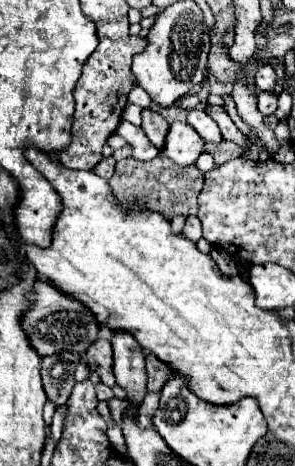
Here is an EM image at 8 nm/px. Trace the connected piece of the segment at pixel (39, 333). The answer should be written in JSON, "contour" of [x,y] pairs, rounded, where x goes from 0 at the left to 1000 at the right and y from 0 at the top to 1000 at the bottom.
{"contour":[[[129,597],[122,614],[115,614],[115,631],[102,635],[102,644],[115,652],[88,670],[95,678],[81,682],[75,700],[88,704],[88,712],[102,721],[102,734],[115,738],[115,747],[136,764],[169,764],[169,760],[197,760],[197,755],[285,760],[292,747],[319,730],[332,730],[339,691],[305,670],[305,661],[292,661],[292,652],[278,652],[271,644],[258,644],[258,639],[231,635],[224,627],[210,627],[169,601]]]}

